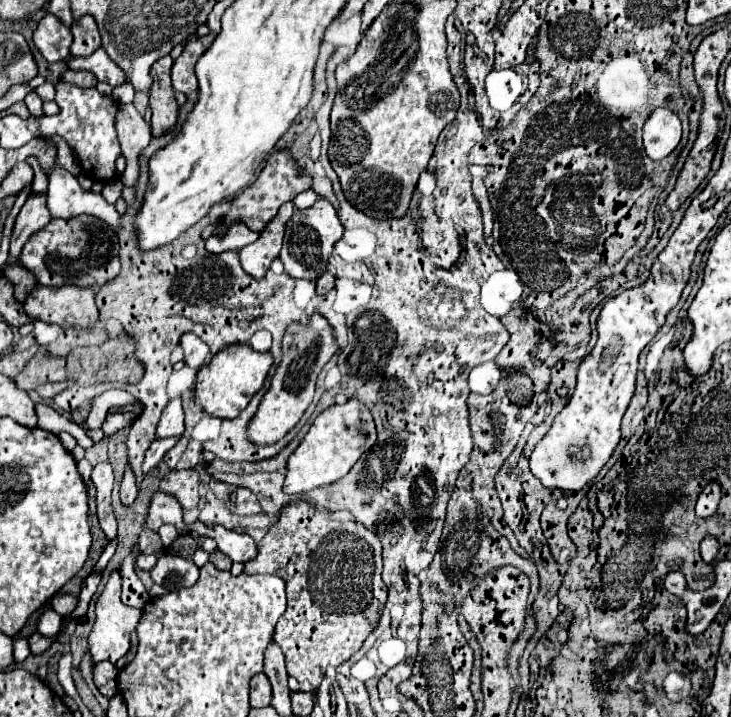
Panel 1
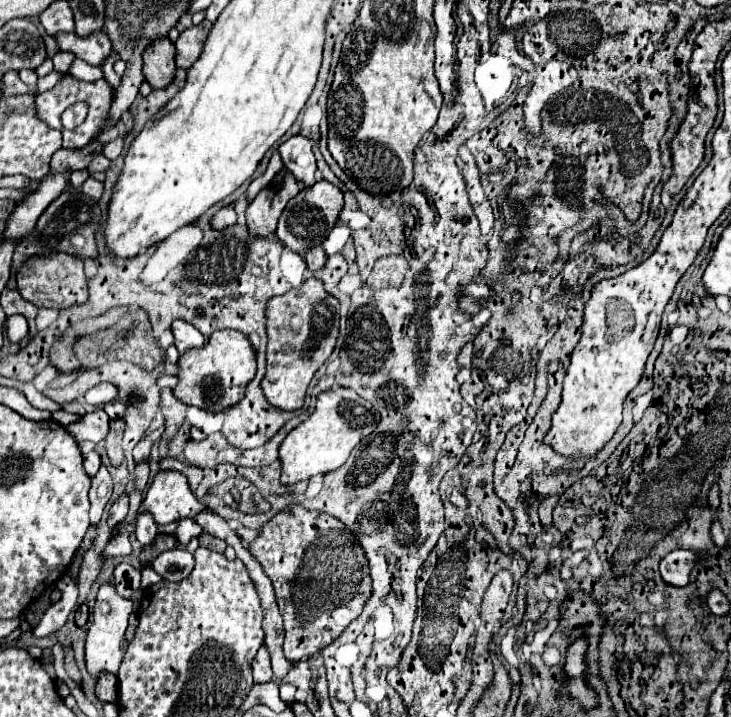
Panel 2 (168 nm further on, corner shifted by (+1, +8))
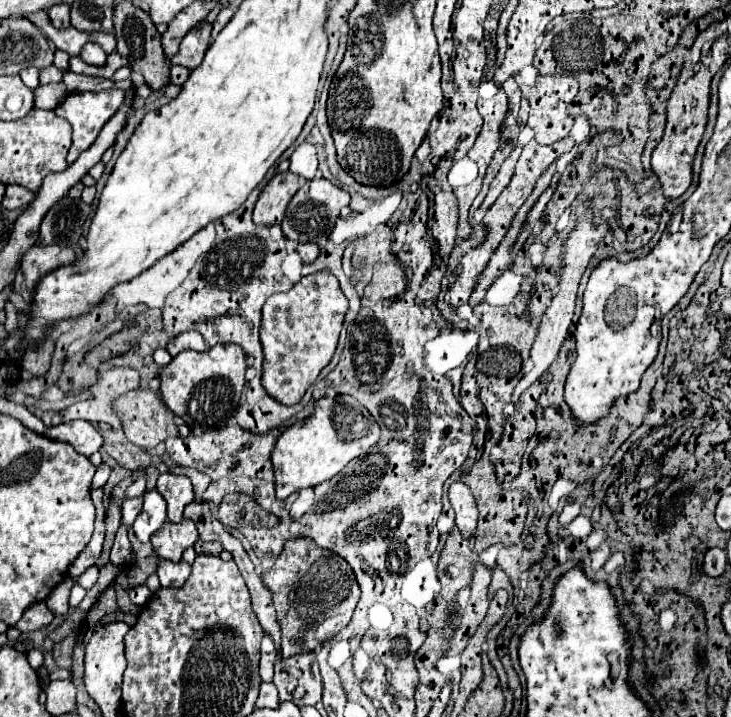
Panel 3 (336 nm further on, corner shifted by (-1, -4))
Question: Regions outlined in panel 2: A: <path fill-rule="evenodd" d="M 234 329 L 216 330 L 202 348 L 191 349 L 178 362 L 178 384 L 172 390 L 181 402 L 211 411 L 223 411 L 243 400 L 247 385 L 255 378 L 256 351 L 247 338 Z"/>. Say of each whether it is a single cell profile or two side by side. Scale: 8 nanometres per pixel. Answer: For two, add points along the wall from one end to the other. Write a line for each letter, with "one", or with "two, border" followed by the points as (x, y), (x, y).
A: one

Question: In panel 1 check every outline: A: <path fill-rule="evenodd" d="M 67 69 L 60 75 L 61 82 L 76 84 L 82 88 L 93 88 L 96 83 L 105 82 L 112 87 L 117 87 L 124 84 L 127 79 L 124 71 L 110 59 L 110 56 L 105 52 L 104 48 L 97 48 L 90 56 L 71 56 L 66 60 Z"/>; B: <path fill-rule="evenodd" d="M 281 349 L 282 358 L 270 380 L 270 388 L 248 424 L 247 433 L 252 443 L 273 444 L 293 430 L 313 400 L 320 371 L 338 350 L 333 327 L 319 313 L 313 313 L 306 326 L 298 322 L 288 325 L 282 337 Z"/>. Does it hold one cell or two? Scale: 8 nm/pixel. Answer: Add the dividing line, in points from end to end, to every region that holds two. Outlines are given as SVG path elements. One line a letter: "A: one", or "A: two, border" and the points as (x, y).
A: two, border (67, 67), (77, 70), (88, 70), (99, 80)
B: one

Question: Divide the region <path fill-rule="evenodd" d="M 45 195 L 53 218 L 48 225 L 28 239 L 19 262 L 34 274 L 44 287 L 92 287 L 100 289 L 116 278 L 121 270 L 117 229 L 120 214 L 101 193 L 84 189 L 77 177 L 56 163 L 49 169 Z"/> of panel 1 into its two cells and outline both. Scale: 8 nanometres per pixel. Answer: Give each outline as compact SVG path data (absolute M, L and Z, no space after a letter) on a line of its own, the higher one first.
M57 163L49 169L48 177L45 195L48 211L53 218L72 219L78 215L91 215L115 230L119 229L120 214L103 194L82 188L77 177Z
M78 215L72 219L51 218L48 225L28 239L22 247L19 262L26 270L34 274L38 283L44 287L92 287L100 289L104 284L116 278L121 270L117 231L109 224L91 215Z

